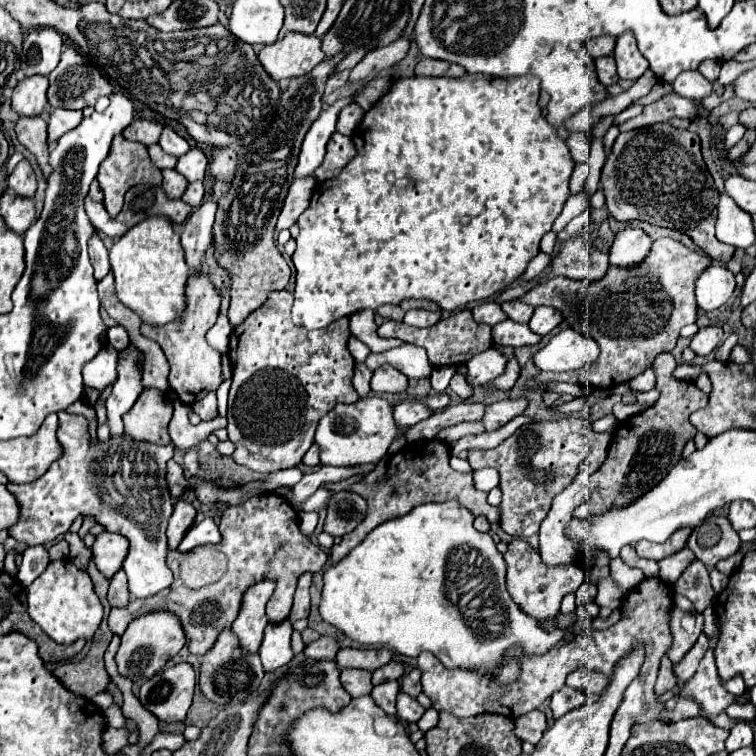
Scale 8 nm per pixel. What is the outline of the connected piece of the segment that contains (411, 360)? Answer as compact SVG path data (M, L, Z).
M399 345L395 349L389 349L385 353L377 353L377 355L369 355L365 359L365 365L375 371L375 369L391 363L397 371L401 371L403 375L407 375L409 379L425 379L431 375L431 365L427 361L427 353L425 349L419 349L415 345Z

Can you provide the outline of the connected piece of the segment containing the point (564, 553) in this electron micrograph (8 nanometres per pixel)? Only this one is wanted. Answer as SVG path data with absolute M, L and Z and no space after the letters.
M579 465L579 473L563 493L555 497L551 503L551 509L547 517L541 523L539 531L539 551L545 565L563 565L563 563L575 563L575 557L579 557L577 547L565 537L565 525L573 517L573 509L587 501L589 497L589 471L587 465Z

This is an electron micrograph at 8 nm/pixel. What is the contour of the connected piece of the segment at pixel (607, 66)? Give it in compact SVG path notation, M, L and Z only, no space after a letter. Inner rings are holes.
M599 57L595 63L597 63L599 81L601 81L605 87L615 85L615 83L619 81L617 69L615 69L615 59L613 59L613 57Z

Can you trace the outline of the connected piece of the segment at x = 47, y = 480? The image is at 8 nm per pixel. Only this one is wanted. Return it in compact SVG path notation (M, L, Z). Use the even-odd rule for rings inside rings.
M65 411L59 413L59 429L57 429L59 445L63 445L63 457L47 469L47 473L31 483L25 485L15 485L7 483L7 491L15 497L19 505L19 521L11 525L7 531L13 539L25 543L27 547L33 545L45 545L59 535L65 535L71 523L81 515L81 517L93 517L95 523L103 525L107 531L115 531L123 535L129 541L129 553L125 559L123 571L127 573L129 579L129 593L131 597L151 597L159 593L161 589L171 585L171 569L165 563L167 555L167 519L173 513L173 503L169 497L165 473L167 473L167 461L175 453L175 445L155 445L155 443L145 443L145 441L131 441L131 437L109 437L109 441L95 441L91 445L89 437L89 421L83 415L69 415ZM55 489L67 489L63 495L53 495Z

